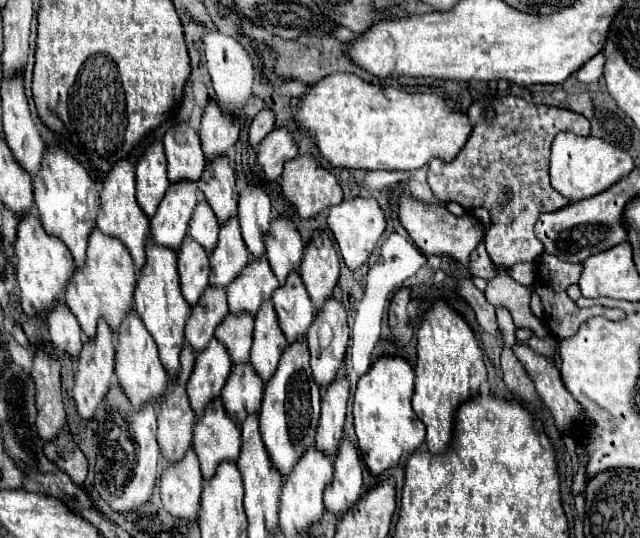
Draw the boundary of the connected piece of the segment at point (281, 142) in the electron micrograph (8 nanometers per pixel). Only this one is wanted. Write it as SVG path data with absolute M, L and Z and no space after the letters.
M278 129L278 131L268 133L262 139L262 143L258 147L258 157L256 157L258 165L264 173L264 179L268 183L276 183L280 179L284 163L294 159L296 153L298 153L296 141L290 131Z

